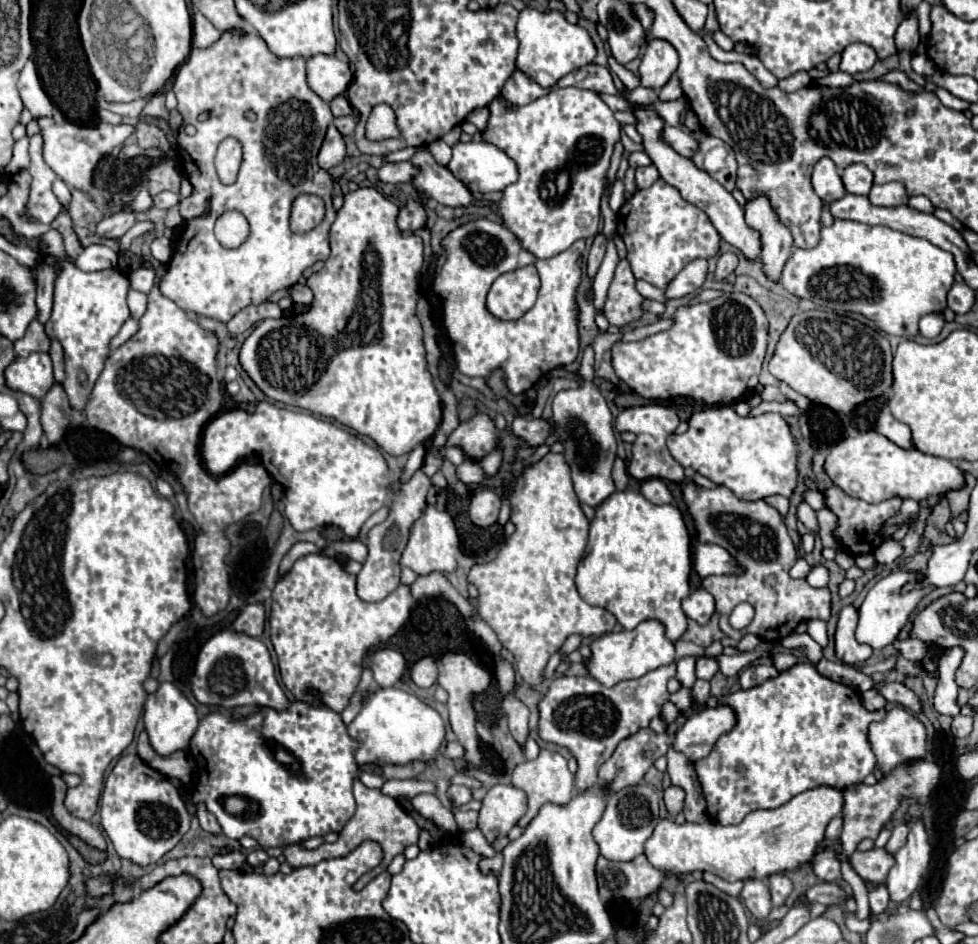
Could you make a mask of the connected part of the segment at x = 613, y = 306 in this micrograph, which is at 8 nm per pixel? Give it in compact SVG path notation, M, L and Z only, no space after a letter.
M620 260L602 308L606 320L618 328L626 326L628 322L636 322L644 314L642 302L644 298L636 290L636 278L630 270L628 260Z

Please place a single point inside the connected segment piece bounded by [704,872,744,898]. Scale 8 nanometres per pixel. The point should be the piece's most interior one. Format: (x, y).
(731, 888)

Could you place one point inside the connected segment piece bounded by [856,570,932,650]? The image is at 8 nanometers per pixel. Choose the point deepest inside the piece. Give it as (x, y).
(884, 611)

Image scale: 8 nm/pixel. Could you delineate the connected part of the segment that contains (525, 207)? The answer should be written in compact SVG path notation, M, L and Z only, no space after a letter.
M560 88L526 106L506 110L506 100L494 100L490 108L488 130L482 134L486 142L492 142L516 160L520 178L504 188L504 196L498 202L498 214L504 218L504 226L516 234L520 244L536 258L552 258L570 248L580 238L592 238L600 224L600 200L606 190L606 174L610 168L612 148L620 138L620 124L614 120L612 110L600 100L596 92L580 88Z

